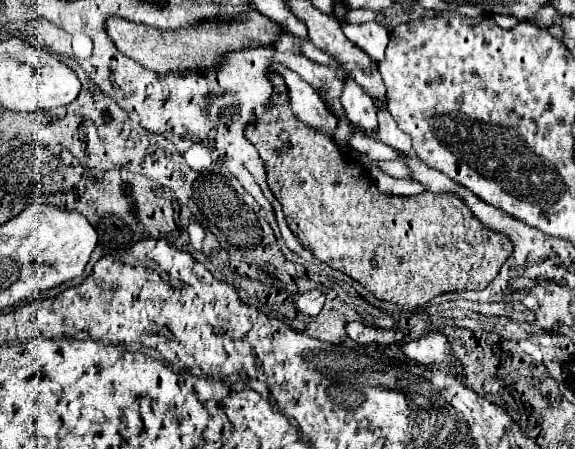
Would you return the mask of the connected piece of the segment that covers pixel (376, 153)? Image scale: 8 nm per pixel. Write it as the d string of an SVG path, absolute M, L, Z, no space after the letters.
M353 134L349 138L349 146L361 154L367 156L369 160L395 160L399 156L399 152L387 144L383 144L381 140L373 140L373 138L365 138L363 134Z

